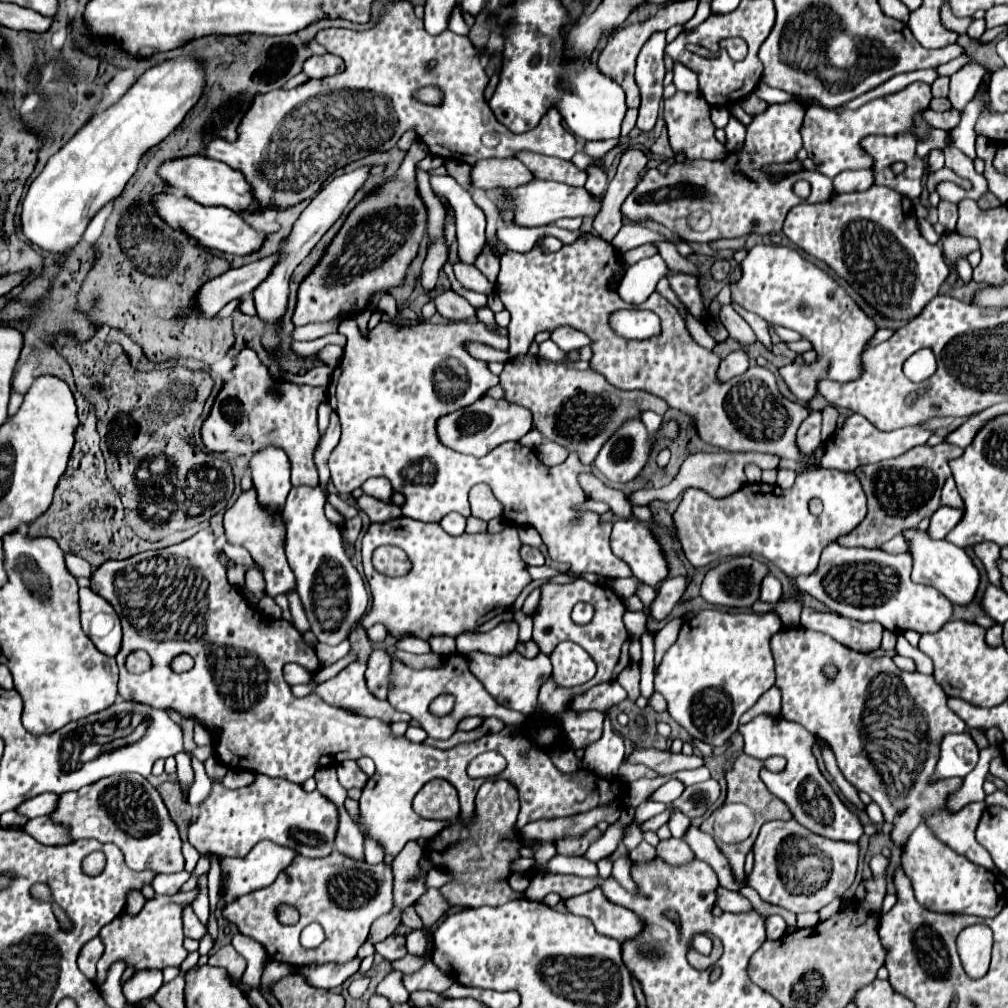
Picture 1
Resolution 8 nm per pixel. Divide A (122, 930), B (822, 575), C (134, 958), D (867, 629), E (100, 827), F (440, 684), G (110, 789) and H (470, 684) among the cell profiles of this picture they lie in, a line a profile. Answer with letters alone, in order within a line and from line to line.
A C
B
D
E G
F H

